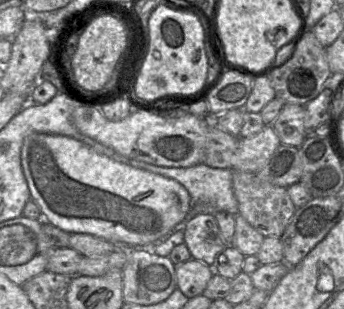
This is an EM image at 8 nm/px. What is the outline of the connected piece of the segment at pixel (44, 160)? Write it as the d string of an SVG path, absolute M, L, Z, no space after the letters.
M31 133L23 140L20 156L31 199L42 211L43 221L63 231L90 234L115 245L153 250L155 244L175 230L185 230L192 200L187 189L174 179L115 161L81 141L63 135Z

